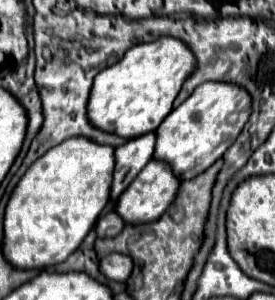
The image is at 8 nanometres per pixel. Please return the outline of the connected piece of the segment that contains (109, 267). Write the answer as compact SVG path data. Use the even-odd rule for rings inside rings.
M108 254L100 260L100 270L108 280L126 282L132 274L132 258L126 258L124 254Z

